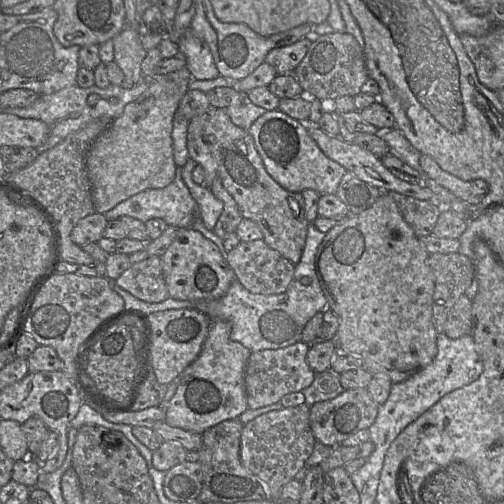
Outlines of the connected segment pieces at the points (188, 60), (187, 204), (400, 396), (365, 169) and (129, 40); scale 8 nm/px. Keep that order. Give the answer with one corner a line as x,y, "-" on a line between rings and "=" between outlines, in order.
189,29
177,41
180,56
185,60
185,66
196,80
215,79
219,75
211,52
206,43
=
177,167
174,180
166,187
151,189
131,196
129,199
120,202
113,209
104,213
104,217
109,220
115,220
122,216
130,216
147,222
150,219
159,218
168,225
180,228
191,228
194,222
200,217
197,202
192,197
189,189
181,176
181,167
=
438,333
437,348
437,355
429,365
417,371
407,380
392,384
388,399
379,406
377,418
368,429
371,441
376,447
376,462
381,463
380,475
385,455
400,432
443,396
474,382
483,372
483,363
476,351
471,334
459,339
451,339
443,333
=
308,123
308,125
304,126
310,137
328,158
343,166
347,170
347,173
352,174
359,180
378,188
382,192
397,192
421,201
437,203
435,194
429,188
425,187
423,183
421,185
414,185
398,179
382,165
379,158
369,151
357,145
350,144
339,137
331,137
324,133
317,125
=
125,25
113,39
114,61
123,71
125,77
137,84
142,79
141,64
146,56
138,30

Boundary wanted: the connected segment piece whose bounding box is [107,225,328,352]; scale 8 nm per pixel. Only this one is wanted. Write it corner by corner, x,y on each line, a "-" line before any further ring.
313,225
309,226
301,259
295,265
293,281
281,294
254,294
235,279
228,292
218,299
185,301
168,298
159,303
149,303
120,288
115,280
107,279
110,287
124,299
126,309
138,309
147,314
172,309
197,309
208,315
211,320
230,323
231,339
239,342
251,352
280,349
301,342
302,331
306,323
316,313
325,312
328,309
328,302
321,289
314,266
316,252
324,237
323,232
317,230

